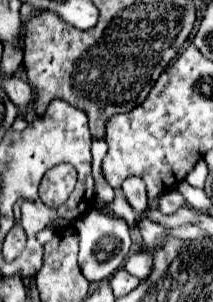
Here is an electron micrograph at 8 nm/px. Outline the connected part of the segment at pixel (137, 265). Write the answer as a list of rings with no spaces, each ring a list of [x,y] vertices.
[[[143,252],[129,256],[125,262],[125,270],[129,270],[139,280],[145,280],[145,276],[149,276],[149,272],[151,272],[151,256],[143,254]]]

